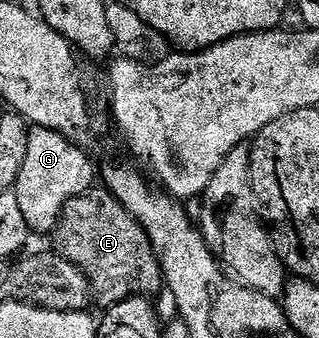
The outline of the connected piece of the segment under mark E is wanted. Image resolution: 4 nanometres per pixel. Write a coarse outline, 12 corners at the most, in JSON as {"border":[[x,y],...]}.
{"border":[[106,189],[73,197],[54,250],[100,308],[164,290],[142,225]]}

